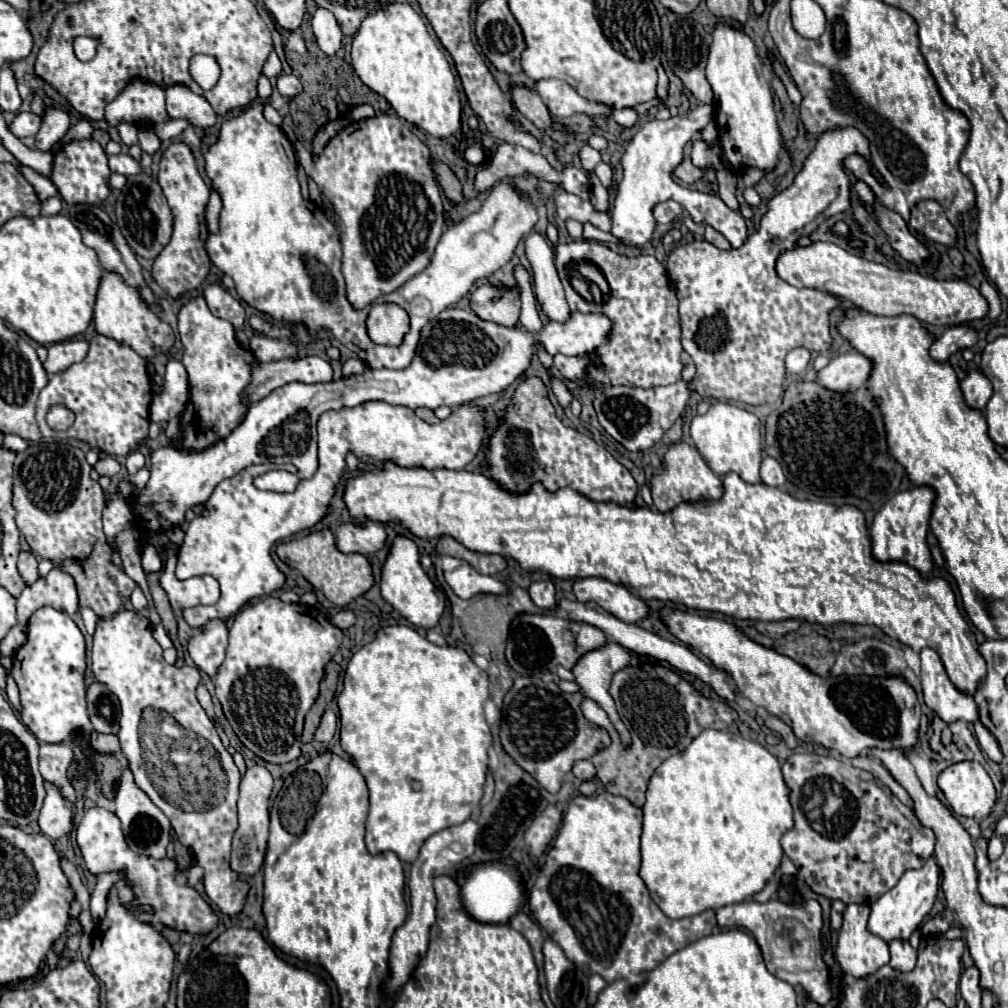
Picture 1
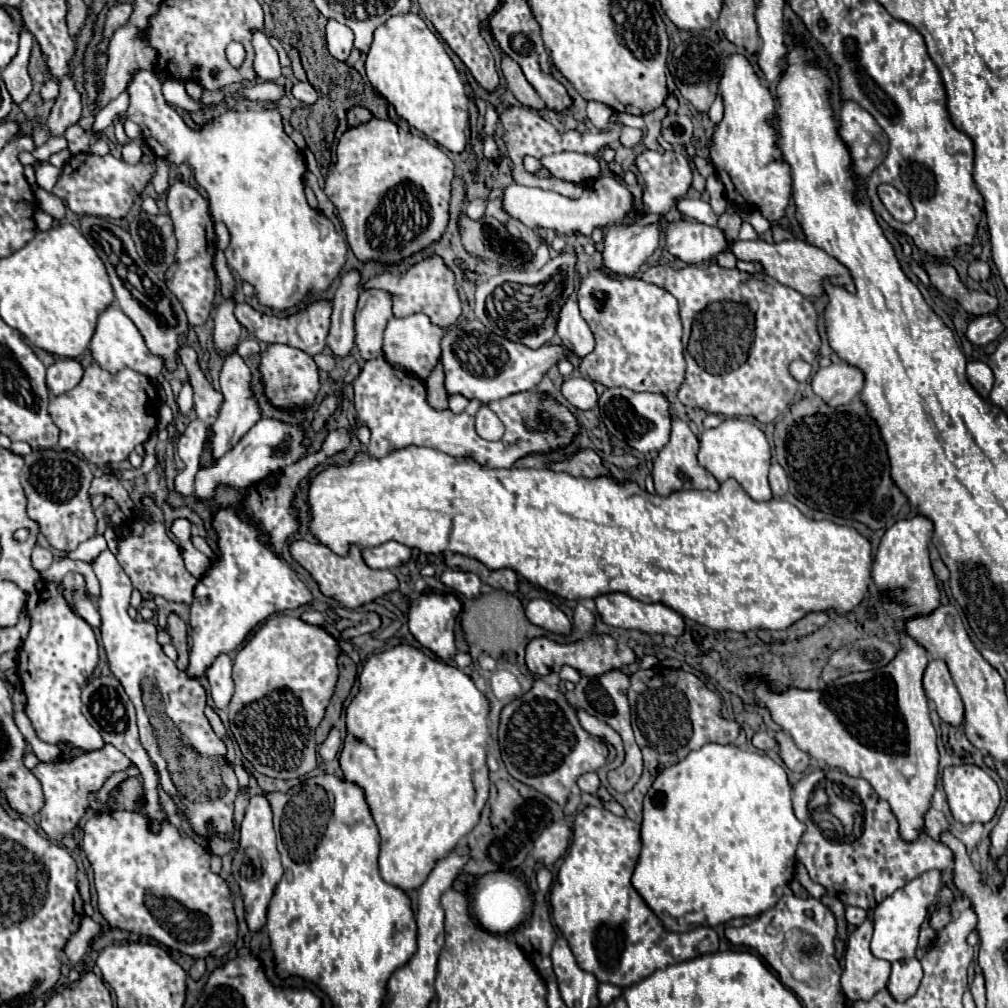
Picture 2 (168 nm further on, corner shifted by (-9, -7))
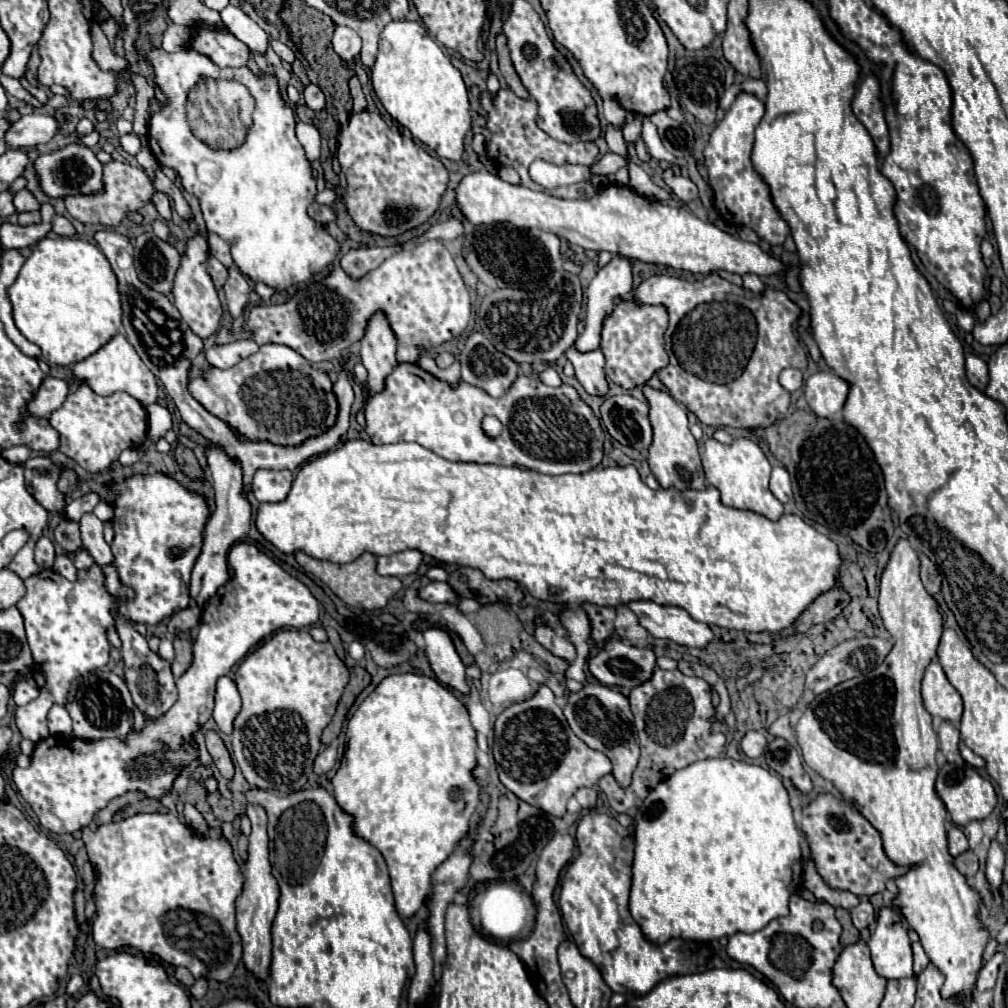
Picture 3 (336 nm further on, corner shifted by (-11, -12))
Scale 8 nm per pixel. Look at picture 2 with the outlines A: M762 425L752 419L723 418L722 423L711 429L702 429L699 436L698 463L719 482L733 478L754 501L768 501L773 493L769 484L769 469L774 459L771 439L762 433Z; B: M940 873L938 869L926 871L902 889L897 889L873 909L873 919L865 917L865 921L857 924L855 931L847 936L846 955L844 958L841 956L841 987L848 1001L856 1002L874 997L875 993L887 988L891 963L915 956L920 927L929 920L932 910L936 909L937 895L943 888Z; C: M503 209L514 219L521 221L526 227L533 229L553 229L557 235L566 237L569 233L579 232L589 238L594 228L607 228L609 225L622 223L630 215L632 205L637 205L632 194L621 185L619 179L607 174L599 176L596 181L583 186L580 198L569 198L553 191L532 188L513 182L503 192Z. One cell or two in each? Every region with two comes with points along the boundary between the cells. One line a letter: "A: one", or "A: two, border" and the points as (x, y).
A: one
B: two, border (873, 919), (870, 950), (877, 957), (887, 960), (890, 964)
C: one

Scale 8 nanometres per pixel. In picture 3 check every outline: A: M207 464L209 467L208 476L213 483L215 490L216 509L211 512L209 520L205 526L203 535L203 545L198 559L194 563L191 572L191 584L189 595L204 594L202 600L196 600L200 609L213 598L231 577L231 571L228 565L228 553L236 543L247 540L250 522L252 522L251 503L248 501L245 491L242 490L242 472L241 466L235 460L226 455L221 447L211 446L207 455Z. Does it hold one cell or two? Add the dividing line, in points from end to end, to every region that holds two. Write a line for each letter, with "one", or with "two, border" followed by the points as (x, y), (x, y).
A: one

